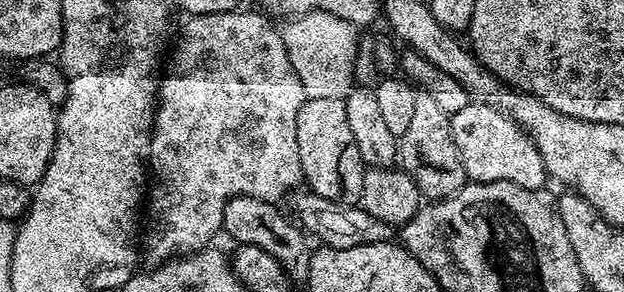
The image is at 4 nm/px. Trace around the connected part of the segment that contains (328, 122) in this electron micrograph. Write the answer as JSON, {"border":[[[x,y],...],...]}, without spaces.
{"border":[[[344,98],[304,100],[301,111],[297,111],[297,155],[301,155],[301,171],[308,190],[339,204],[359,205],[365,164],[346,118]]]}

